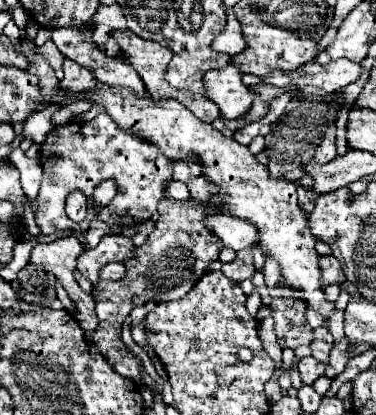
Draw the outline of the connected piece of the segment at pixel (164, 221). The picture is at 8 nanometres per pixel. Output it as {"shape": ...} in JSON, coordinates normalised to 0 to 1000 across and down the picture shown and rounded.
{"shape":[[[588,467],[556,477],[556,487],[535,492],[519,482],[455,482],[434,477],[423,487],[423,530],[412,535],[412,554],[396,564],[380,593],[359,598],[359,617],[332,631],[332,670],[322,675],[263,675],[247,699],[253,718],[253,757],[263,766],[263,786],[247,805],[247,824],[258,829],[263,848],[279,853],[279,867],[301,892],[322,906],[375,920],[380,916],[380,872],[375,863],[354,858],[354,848],[322,819],[327,771],[359,737],[375,737],[396,723],[434,728],[434,723],[476,723],[487,718],[524,675],[551,655],[551,641],[582,622],[593,583],[551,549],[545,530],[556,520],[582,516],[588,506]]]}

